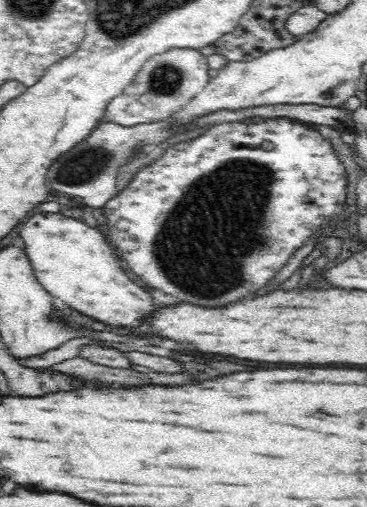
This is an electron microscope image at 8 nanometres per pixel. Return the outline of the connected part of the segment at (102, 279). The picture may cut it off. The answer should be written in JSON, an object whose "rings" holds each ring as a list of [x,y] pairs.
{"rings":[[[60,212],[26,213],[18,223],[18,235],[38,283],[54,299],[88,313],[101,321],[126,325],[150,305],[150,297],[130,280],[126,268],[106,242],[103,232],[88,226],[88,220],[66,217]]]}

